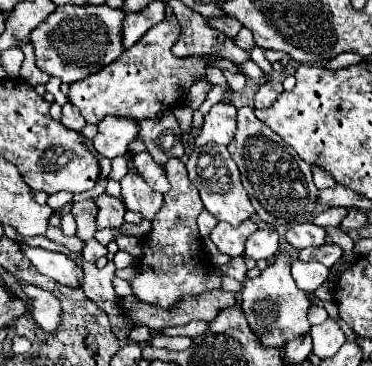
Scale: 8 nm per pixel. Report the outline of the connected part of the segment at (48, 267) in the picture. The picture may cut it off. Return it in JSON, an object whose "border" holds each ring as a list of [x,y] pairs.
{"border":[[[21,244],[21,252],[31,260],[31,264],[41,274],[45,274],[45,276],[57,280],[59,284],[69,286],[69,288],[79,288],[79,278],[83,276],[83,272],[65,254],[51,252],[45,248],[31,248],[27,244]]]}

